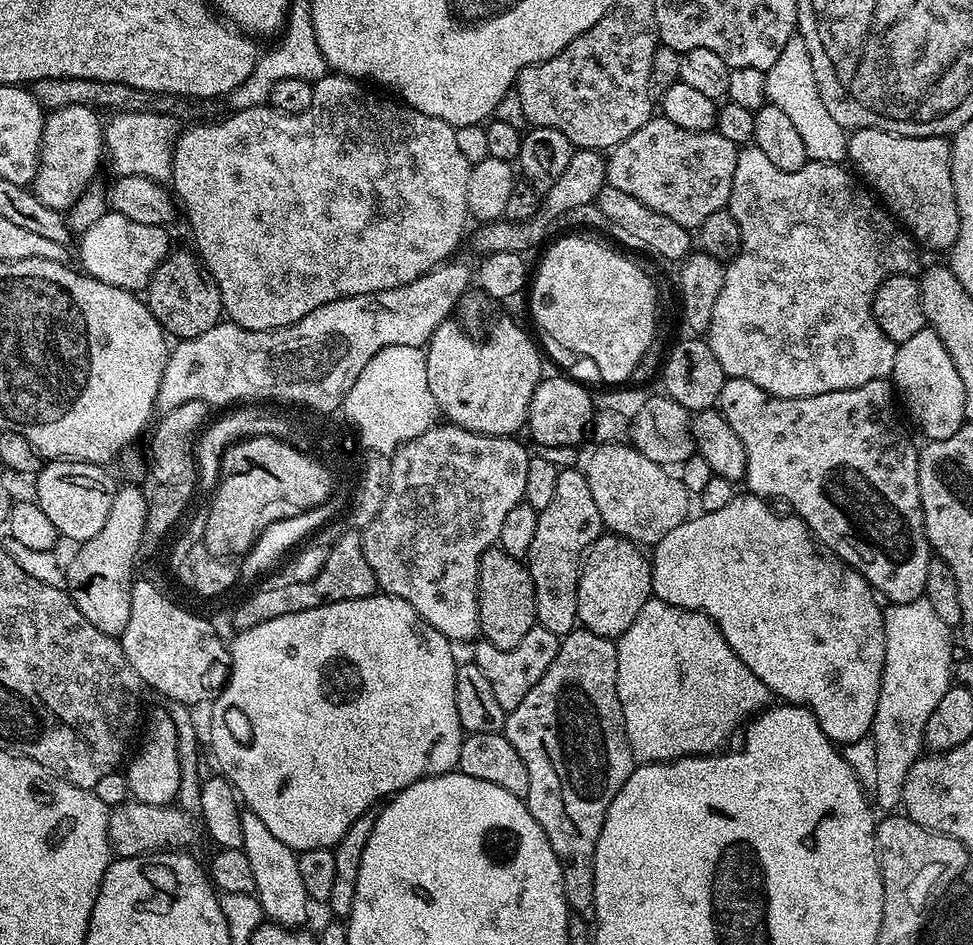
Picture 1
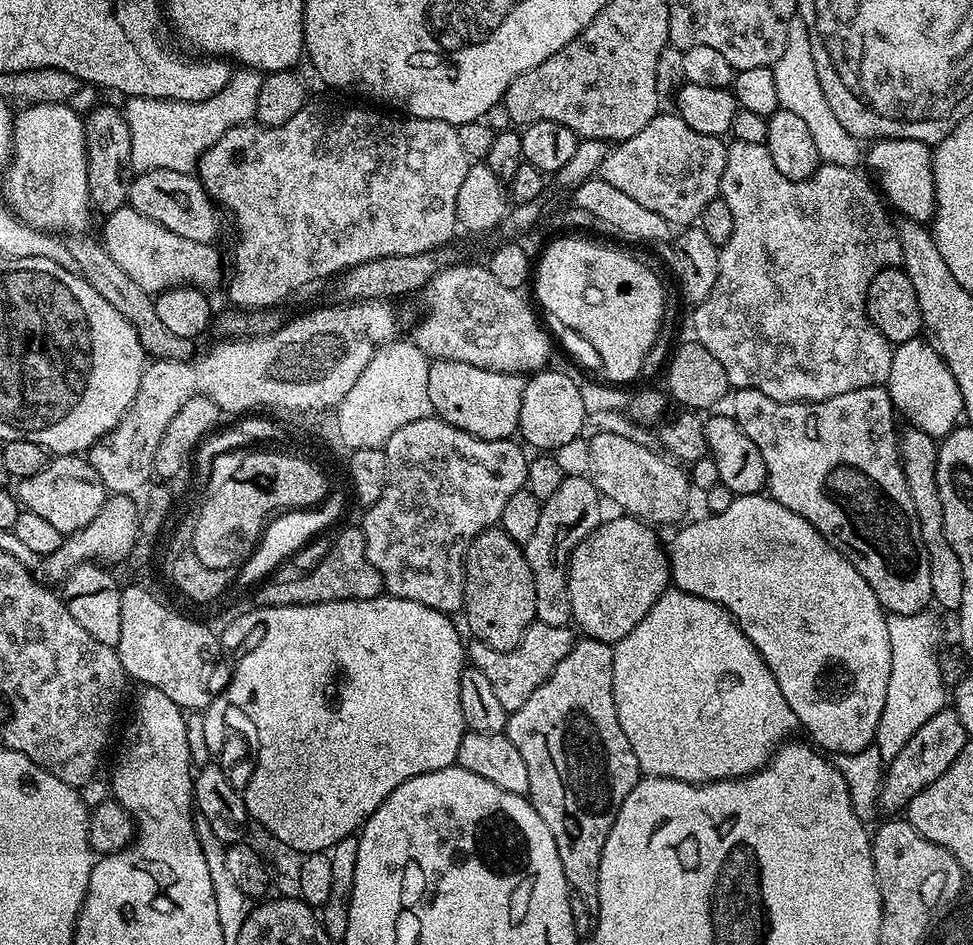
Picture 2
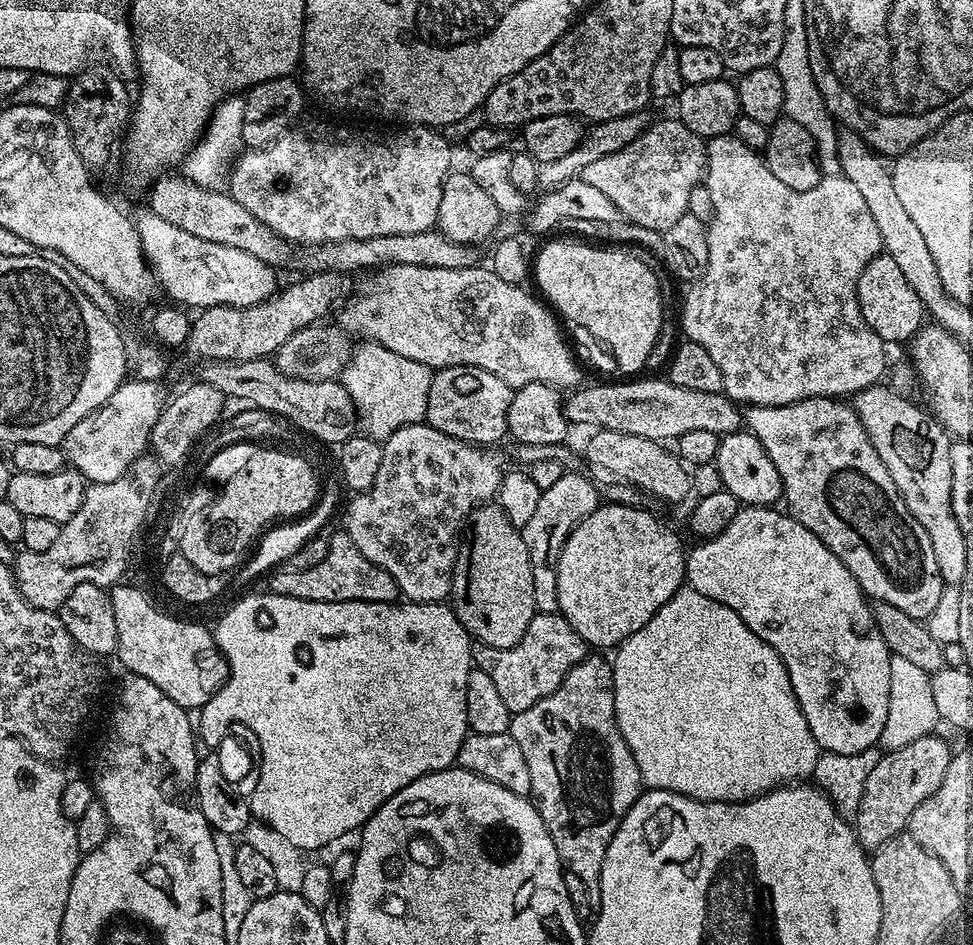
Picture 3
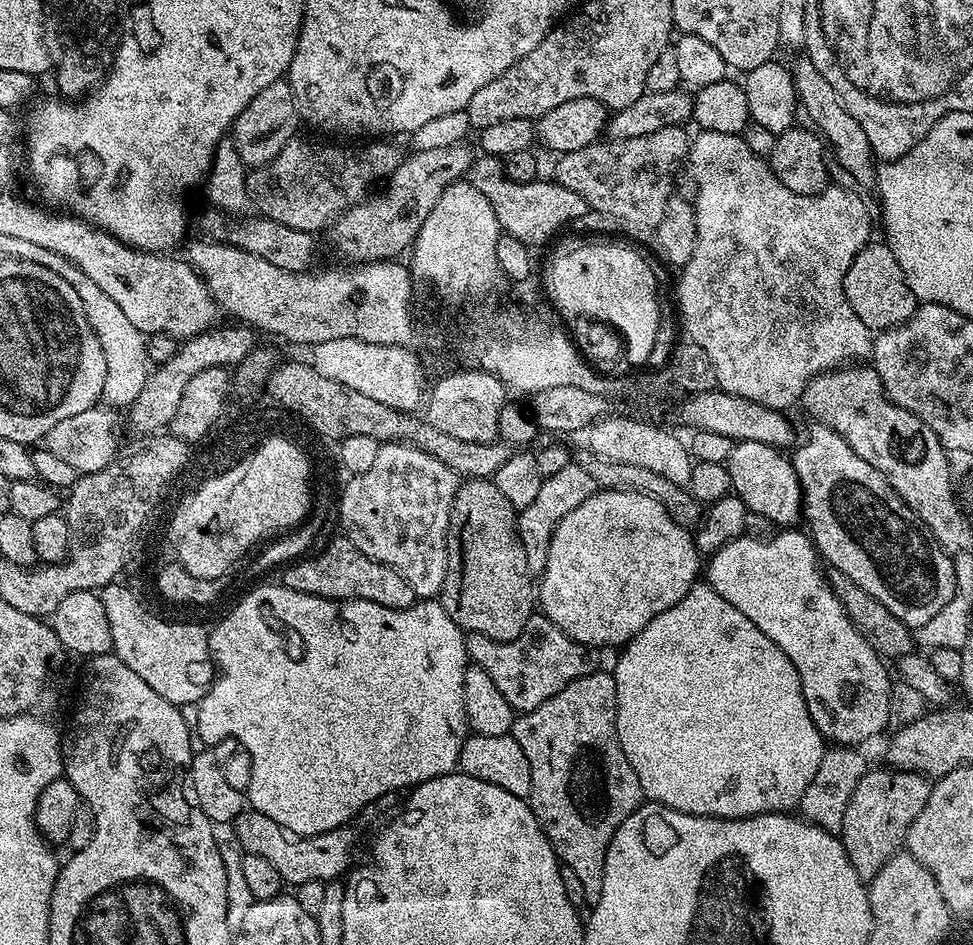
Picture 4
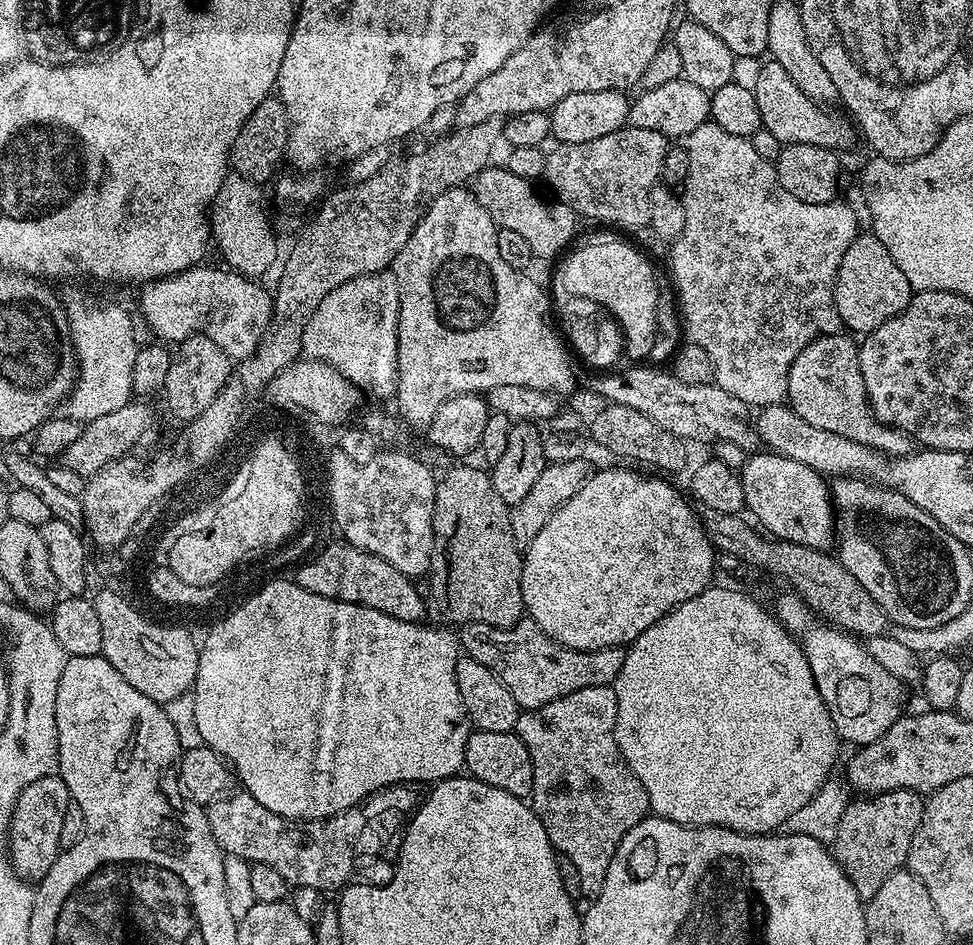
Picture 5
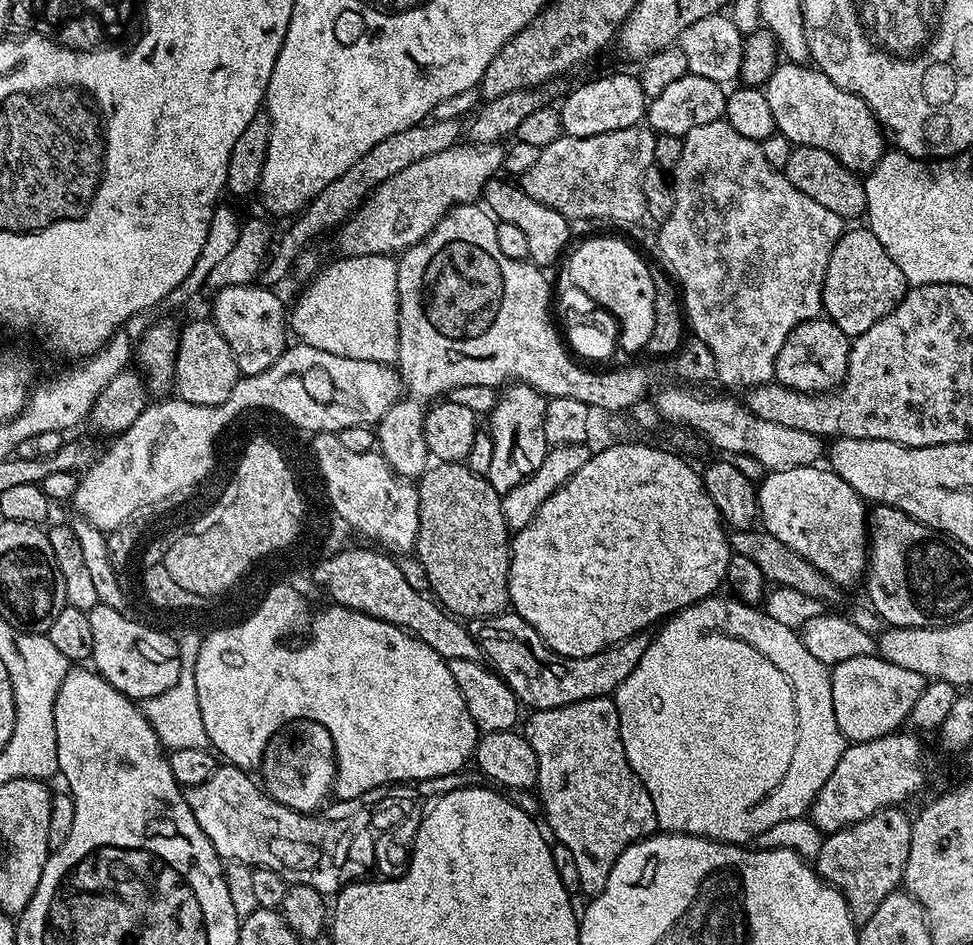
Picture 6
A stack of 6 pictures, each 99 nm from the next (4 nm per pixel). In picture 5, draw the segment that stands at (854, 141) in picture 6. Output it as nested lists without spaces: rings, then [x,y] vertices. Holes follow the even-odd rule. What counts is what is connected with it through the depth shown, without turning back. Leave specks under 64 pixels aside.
[[[769,59],[767,63],[761,66],[754,83],[762,127],[770,130],[770,134],[774,134],[781,145],[809,144],[833,150],[850,147],[854,128],[849,117],[827,112],[823,103],[811,100],[802,90],[798,90],[798,86],[794,86],[794,82],[790,82],[790,74],[786,74],[786,70],[782,70],[776,60]]]

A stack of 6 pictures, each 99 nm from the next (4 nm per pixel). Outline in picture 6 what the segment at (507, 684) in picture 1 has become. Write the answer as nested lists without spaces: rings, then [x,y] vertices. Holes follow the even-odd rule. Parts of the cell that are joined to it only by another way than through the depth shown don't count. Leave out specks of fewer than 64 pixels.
[[[505,610],[498,616],[479,621],[474,635],[480,641],[483,659],[492,671],[510,686],[521,705],[528,707],[529,704],[532,710],[570,706],[586,698],[612,696],[618,686],[630,678],[630,670],[638,665],[650,641],[649,633],[643,631],[586,658],[559,656],[544,645],[538,630],[514,610]]]

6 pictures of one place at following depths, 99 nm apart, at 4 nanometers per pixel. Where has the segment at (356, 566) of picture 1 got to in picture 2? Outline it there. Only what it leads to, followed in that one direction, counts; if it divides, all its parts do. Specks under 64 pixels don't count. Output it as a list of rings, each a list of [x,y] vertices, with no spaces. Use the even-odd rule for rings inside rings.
[[[363,527],[344,528],[336,536],[336,541],[328,548],[328,553],[313,568],[306,571],[306,578],[299,576],[292,582],[292,600],[299,604],[321,604],[335,600],[369,600],[385,591],[382,574],[366,558]]]

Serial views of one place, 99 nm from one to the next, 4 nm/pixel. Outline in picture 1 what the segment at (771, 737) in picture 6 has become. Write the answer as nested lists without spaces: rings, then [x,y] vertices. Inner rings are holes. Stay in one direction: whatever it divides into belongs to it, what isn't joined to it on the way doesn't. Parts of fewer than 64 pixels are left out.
[[[649,597],[638,617],[617,639],[616,649],[618,702],[622,702],[626,734],[637,761],[661,764],[663,760],[681,760],[684,756],[719,753],[740,723],[743,725],[769,707],[767,686],[738,658],[720,628],[704,612],[670,606],[656,597]]]

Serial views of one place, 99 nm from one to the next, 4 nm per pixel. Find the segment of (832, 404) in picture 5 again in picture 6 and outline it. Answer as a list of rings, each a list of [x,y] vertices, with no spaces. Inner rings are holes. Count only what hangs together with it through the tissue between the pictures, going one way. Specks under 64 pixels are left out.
[[[817,318],[802,322],[792,331],[790,338],[778,350],[775,383],[793,388],[799,392],[830,392],[844,382],[848,365],[850,337],[834,322],[827,318]]]

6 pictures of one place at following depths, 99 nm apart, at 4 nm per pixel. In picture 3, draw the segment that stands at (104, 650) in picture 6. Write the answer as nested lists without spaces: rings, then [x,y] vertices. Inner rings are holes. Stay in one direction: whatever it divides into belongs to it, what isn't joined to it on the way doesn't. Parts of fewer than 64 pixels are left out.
[[[132,589],[111,591],[110,595],[114,606],[114,623],[118,625],[115,655],[120,656],[121,662],[128,667],[127,671],[134,676],[150,678],[150,682],[154,682],[154,686],[158,686],[166,698],[178,702],[178,706],[186,710],[199,710],[206,702],[210,702],[213,694],[228,680],[228,660],[216,645],[215,635],[200,624],[191,624],[188,621],[191,619],[148,608],[148,605],[143,605],[141,595],[132,592]]]

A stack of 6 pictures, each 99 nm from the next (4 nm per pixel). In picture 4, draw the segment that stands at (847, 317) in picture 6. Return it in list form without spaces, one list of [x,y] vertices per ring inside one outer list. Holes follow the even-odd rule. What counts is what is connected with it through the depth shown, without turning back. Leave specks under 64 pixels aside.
[[[869,242],[850,262],[850,270],[846,270],[844,293],[846,302],[850,302],[850,310],[866,322],[873,333],[885,332],[907,322],[915,314],[918,301],[916,295],[906,286],[906,278],[902,274],[902,266],[898,266],[898,258],[888,249],[887,243]]]

